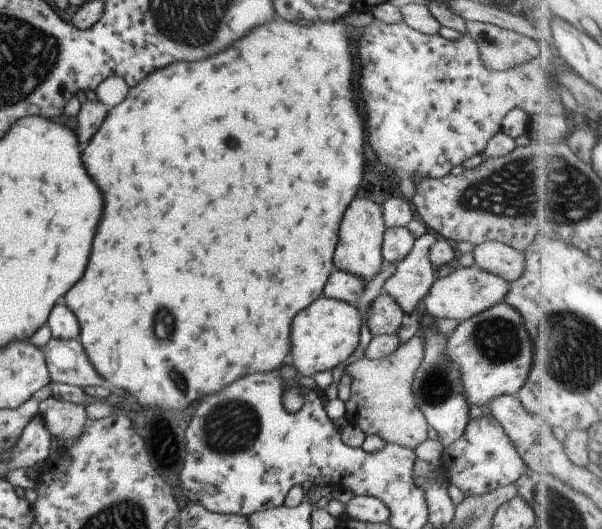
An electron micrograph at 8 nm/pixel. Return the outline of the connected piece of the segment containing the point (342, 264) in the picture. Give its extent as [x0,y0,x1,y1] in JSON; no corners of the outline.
[332,198,384,282]

